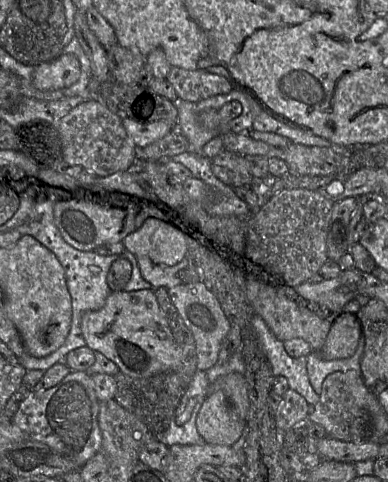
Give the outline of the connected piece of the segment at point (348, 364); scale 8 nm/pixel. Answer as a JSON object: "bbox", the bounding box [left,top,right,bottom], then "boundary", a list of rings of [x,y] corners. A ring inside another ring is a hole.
{"bbox":[307,335,364,393],"boundary":[[[362,335],[354,354],[348,358],[327,361],[321,357],[319,352],[312,351],[307,356],[307,373],[310,384],[315,392],[321,393],[323,381],[331,373],[338,371],[346,372],[348,370],[360,372],[363,351],[364,339]]]}

